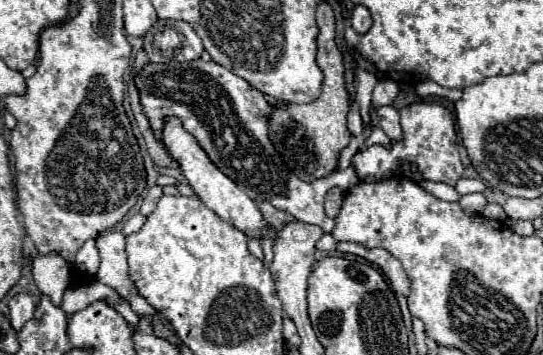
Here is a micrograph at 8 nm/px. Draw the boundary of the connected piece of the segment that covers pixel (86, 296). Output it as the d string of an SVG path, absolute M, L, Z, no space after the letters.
M89 278L89 280L81 280L77 284L73 284L71 288L65 290L63 294L63 304L61 308L67 312L67 314L73 314L73 312L79 312L79 310L85 310L89 304L93 302L107 302L111 308L115 308L131 326L137 326L139 318L137 314L131 310L129 302L123 300L111 286L99 282L97 278Z

